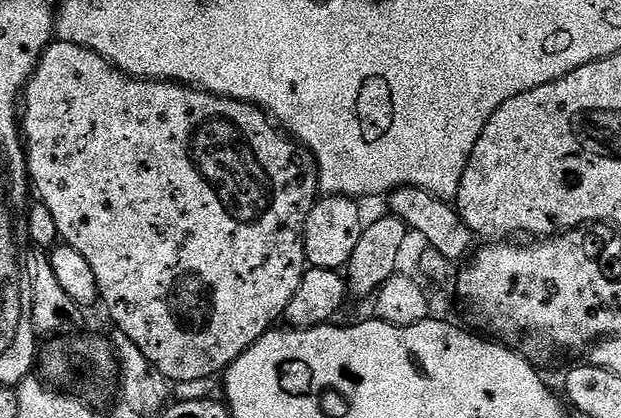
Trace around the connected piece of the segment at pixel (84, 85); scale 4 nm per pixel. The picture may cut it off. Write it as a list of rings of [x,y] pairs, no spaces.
[[[53,42],[40,56],[34,74],[22,93],[22,135],[28,154],[28,178],[39,203],[50,210],[60,231],[59,239],[74,246],[94,270],[102,304],[108,307],[115,327],[130,338],[162,372],[176,384],[198,378],[219,377],[255,340],[262,338],[285,315],[288,303],[303,282],[304,223],[318,199],[316,160],[307,148],[296,143],[287,132],[270,119],[268,113],[241,100],[215,96],[174,84],[167,80],[138,80],[118,71],[109,60],[102,59],[77,44]]]

